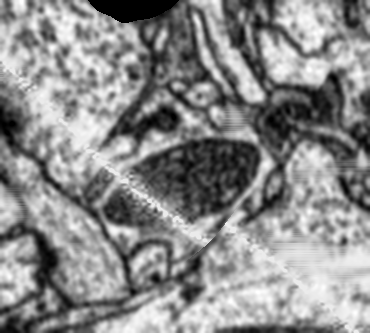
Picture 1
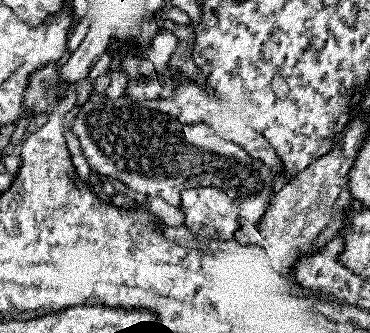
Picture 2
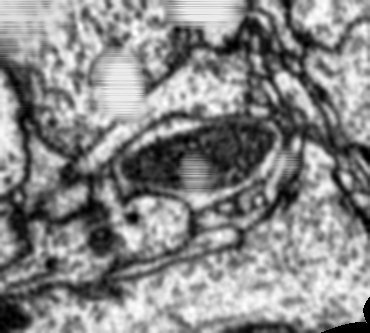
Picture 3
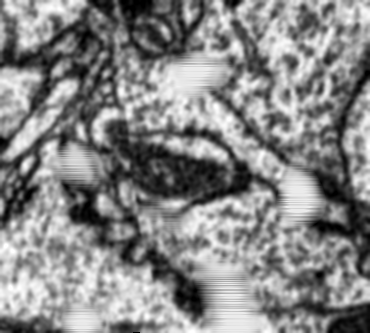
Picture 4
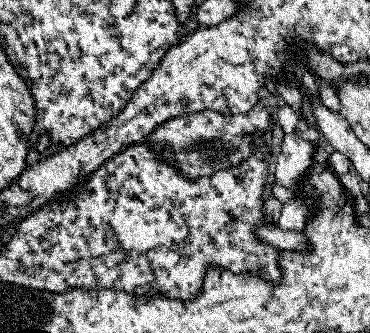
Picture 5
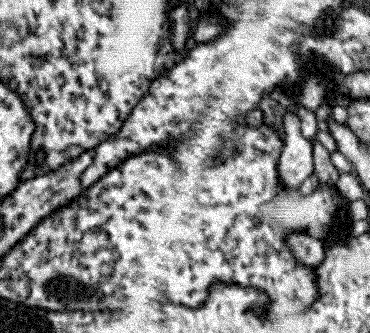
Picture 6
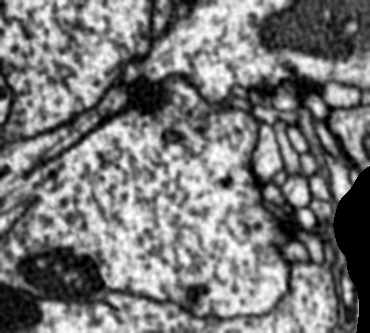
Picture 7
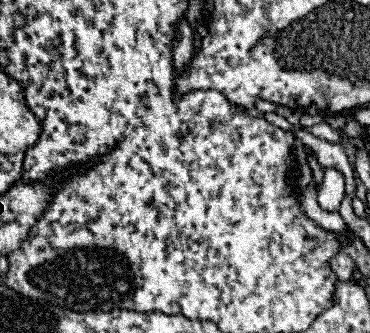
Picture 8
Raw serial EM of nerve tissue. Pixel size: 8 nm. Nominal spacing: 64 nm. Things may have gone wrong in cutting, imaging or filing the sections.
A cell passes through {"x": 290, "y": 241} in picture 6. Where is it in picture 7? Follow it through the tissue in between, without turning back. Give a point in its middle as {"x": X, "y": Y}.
{"x": 296, "y": 251}

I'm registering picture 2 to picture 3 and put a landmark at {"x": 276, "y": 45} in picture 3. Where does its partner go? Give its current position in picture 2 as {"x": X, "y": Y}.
{"x": 86, "y": 31}

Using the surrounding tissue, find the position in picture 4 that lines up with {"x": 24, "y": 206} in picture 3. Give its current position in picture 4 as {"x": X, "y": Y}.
{"x": 346, "y": 218}

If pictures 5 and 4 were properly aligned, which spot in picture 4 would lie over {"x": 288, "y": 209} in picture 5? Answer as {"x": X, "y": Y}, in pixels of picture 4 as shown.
{"x": 82, "y": 208}

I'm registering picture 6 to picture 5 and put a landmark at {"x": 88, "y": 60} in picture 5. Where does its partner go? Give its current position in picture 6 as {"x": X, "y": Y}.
{"x": 84, "y": 78}

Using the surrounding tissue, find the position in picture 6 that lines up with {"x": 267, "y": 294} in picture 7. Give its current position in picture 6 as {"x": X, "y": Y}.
{"x": 306, "y": 298}

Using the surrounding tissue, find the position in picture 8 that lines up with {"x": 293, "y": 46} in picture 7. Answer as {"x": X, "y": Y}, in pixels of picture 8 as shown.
{"x": 316, "y": 58}

